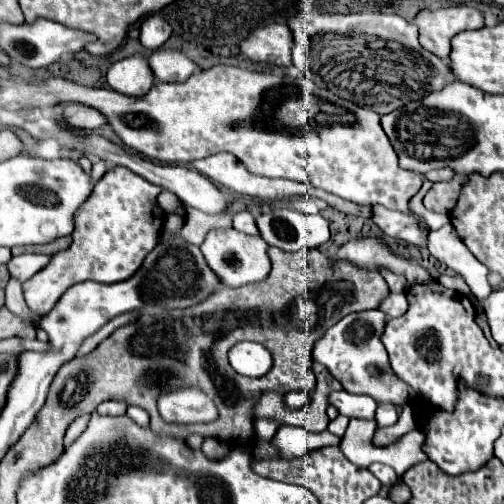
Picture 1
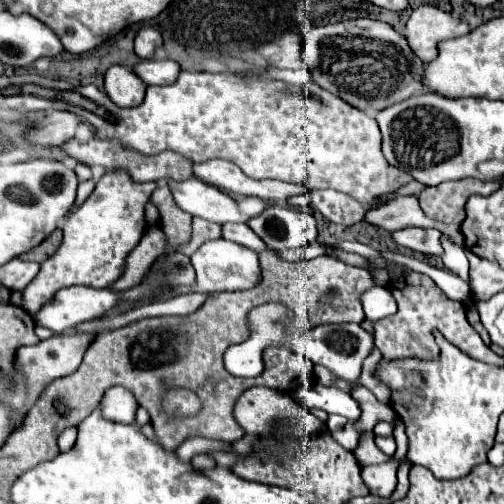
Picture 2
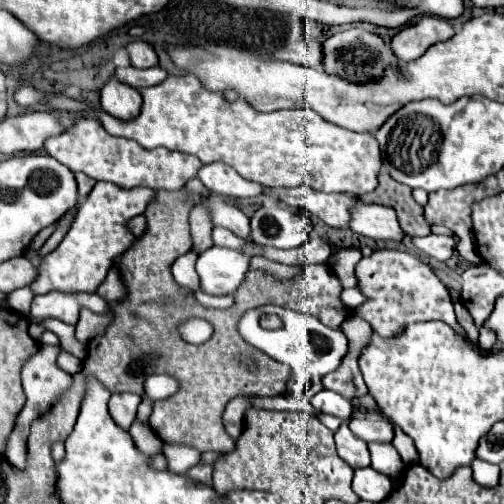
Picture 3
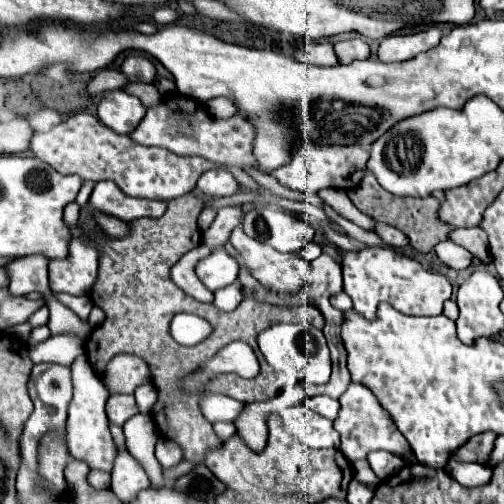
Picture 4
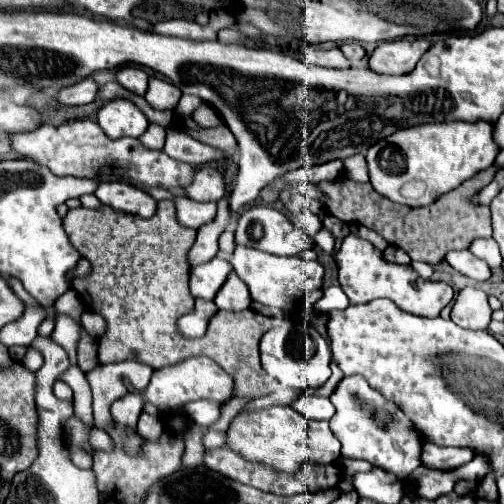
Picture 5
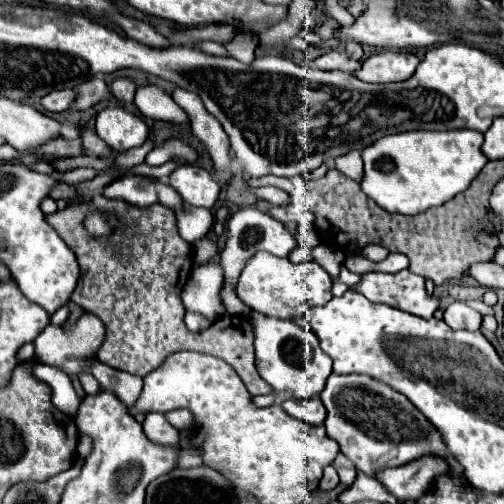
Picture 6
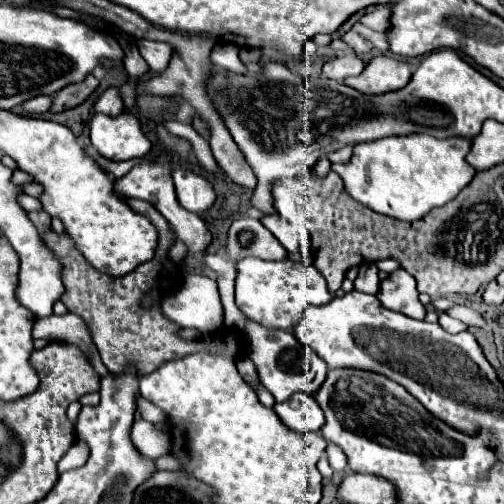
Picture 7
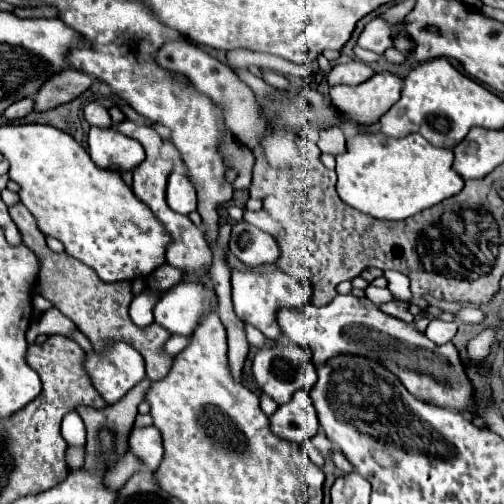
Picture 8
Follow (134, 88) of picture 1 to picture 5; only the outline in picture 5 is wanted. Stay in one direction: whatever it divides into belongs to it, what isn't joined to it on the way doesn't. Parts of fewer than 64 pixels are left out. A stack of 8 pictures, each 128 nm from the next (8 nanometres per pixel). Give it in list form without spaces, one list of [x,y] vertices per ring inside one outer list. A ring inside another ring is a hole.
[[[110,100],[98,110],[98,124],[108,138],[140,138],[146,128],[146,116],[128,100]]]

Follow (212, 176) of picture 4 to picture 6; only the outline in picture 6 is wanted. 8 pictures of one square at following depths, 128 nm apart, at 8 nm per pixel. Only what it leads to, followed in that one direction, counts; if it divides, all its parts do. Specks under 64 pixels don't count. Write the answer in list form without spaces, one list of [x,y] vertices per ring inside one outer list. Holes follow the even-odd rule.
[[[182,164],[170,174],[170,186],[176,188],[176,192],[182,196],[182,200],[190,206],[202,206],[202,208],[214,208],[218,200],[220,186],[210,174],[192,164]]]

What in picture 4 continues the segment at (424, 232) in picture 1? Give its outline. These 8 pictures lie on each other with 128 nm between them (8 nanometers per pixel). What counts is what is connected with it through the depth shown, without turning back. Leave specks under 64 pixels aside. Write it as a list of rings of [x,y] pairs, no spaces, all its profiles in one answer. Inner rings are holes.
[[[452,240],[440,242],[440,244],[434,248],[434,252],[436,252],[436,256],[438,256],[444,264],[448,264],[452,270],[466,270],[466,268],[472,266],[472,260],[474,260],[474,256],[472,256],[466,248],[454,244]]]

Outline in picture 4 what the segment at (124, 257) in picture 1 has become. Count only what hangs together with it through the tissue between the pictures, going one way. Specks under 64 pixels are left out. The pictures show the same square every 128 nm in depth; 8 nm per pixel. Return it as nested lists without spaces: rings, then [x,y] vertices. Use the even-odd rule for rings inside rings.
[[[102,180],[94,186],[90,202],[84,210],[88,214],[92,214],[92,210],[102,210],[110,216],[130,222],[136,218],[160,218],[166,210],[166,202],[124,196],[124,192],[116,184],[112,184],[110,180]],[[78,236],[70,242],[70,256],[66,260],[52,260],[48,264],[52,292],[66,292],[72,296],[86,296],[96,280],[98,250],[88,246]]]

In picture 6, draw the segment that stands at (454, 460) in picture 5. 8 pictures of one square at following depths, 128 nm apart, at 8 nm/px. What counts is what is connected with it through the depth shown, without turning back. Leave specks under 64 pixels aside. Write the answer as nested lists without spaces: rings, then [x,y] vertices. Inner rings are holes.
[[[424,456],[420,460],[414,460],[412,464],[378,472],[374,474],[374,478],[384,482],[388,492],[392,492],[396,500],[416,500],[422,496],[422,492],[426,492],[430,480],[434,480],[438,474],[446,470],[448,466],[440,458]]]

